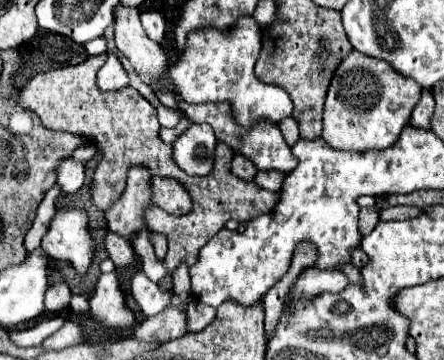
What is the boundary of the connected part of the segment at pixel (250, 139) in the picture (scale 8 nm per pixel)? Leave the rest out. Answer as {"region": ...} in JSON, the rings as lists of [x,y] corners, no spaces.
{"region":[[[178,100],[178,106],[184,110],[184,114],[190,118],[190,122],[196,122],[196,124],[210,124],[214,128],[214,134],[220,142],[228,144],[234,152],[240,152],[244,154],[248,160],[254,162],[254,166],[258,170],[278,170],[278,172],[290,172],[294,170],[296,166],[296,158],[292,156],[290,152],[290,146],[284,142],[282,138],[282,132],[278,130],[276,124],[270,124],[270,122],[258,122],[258,126],[254,126],[252,130],[244,130],[240,128],[232,114],[230,114],[230,106],[226,102],[208,102],[208,104],[188,104],[188,102],[182,102]]]}

